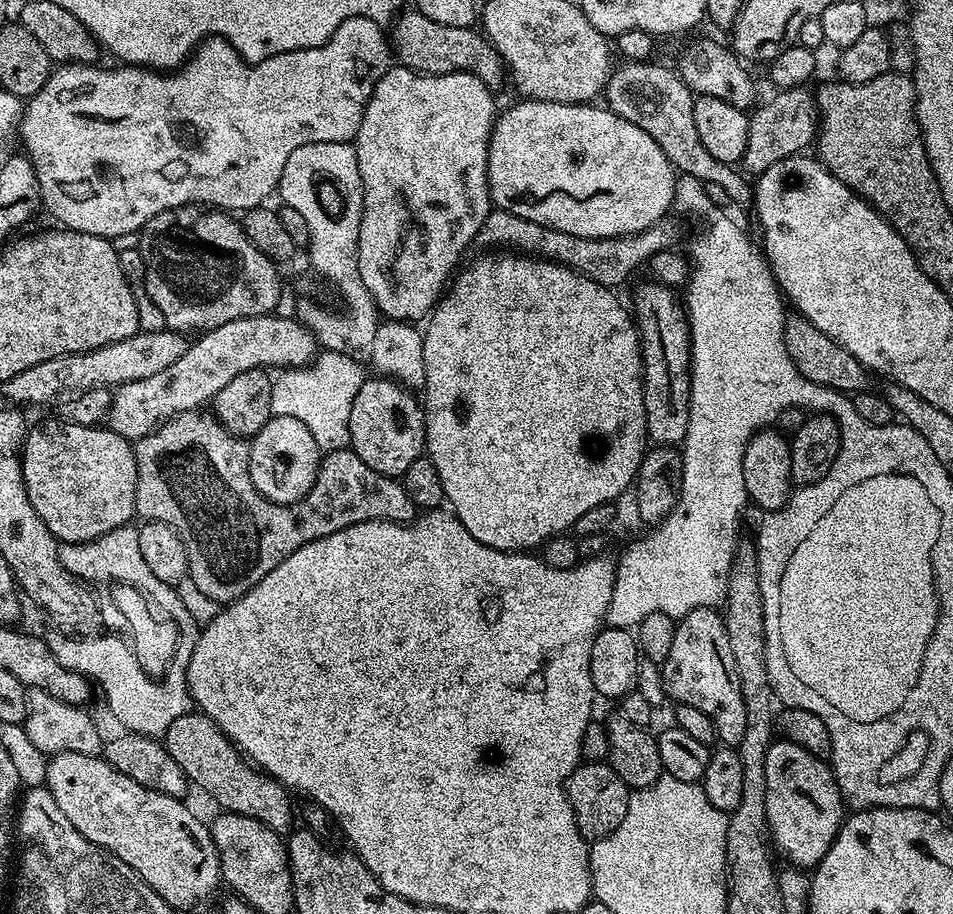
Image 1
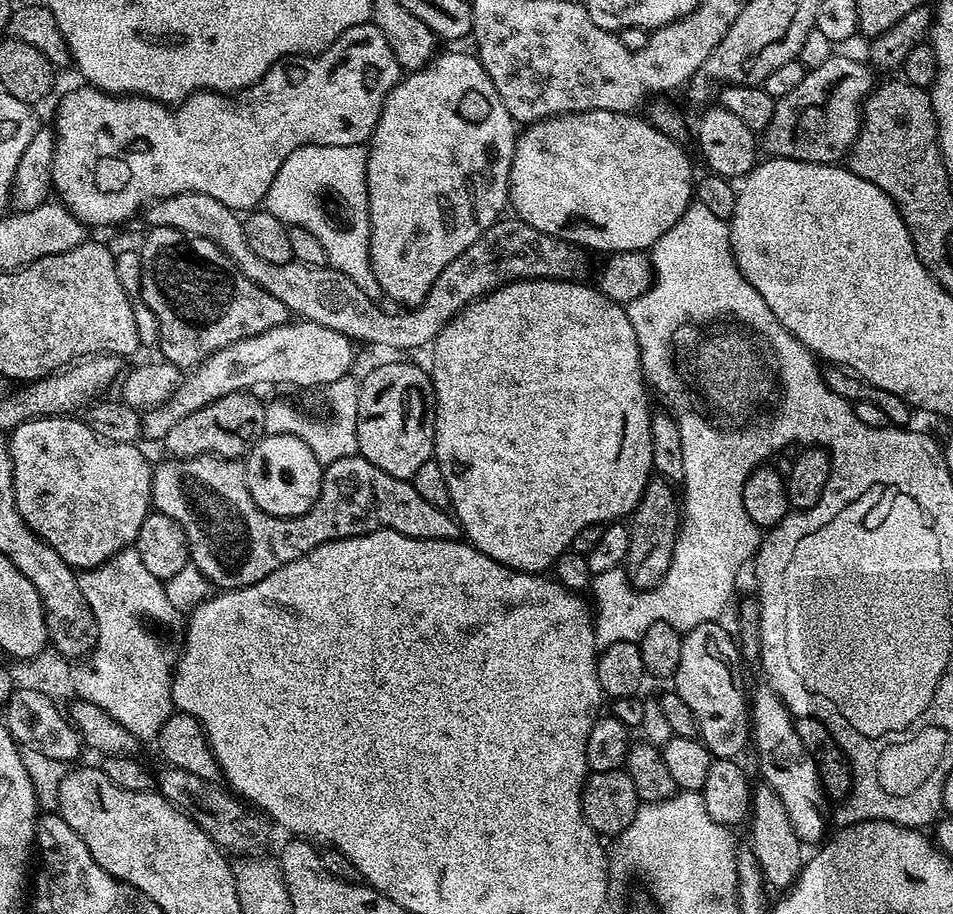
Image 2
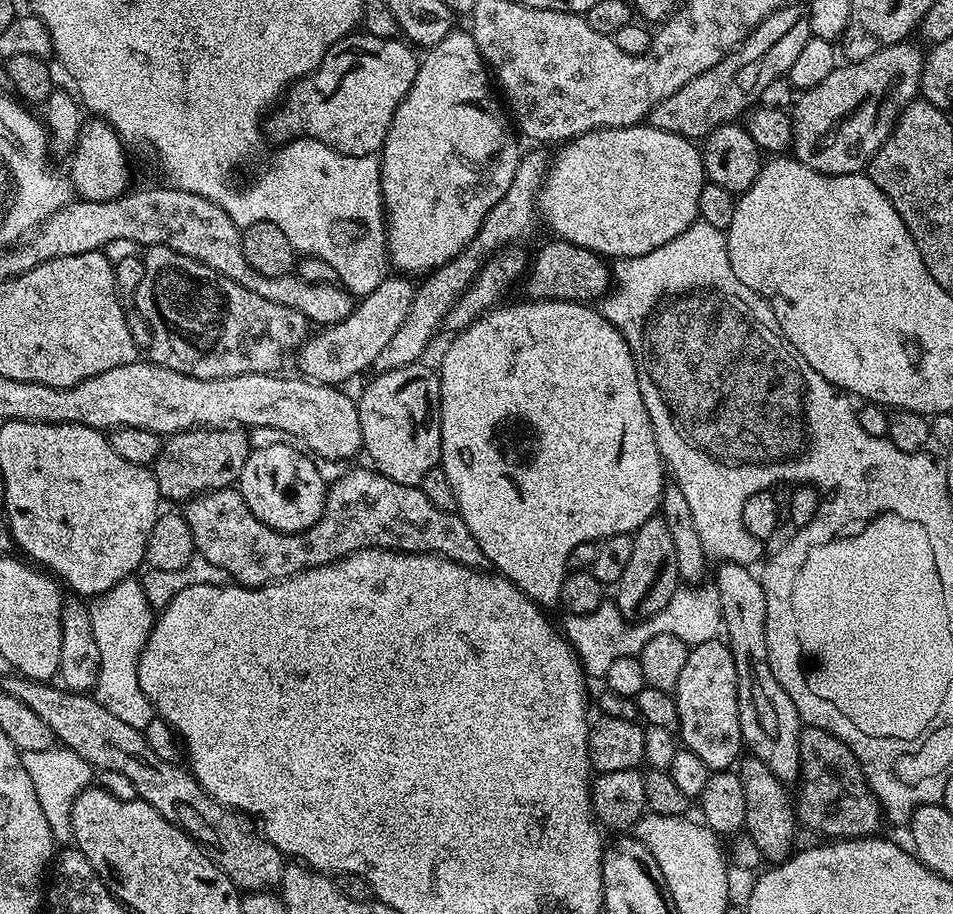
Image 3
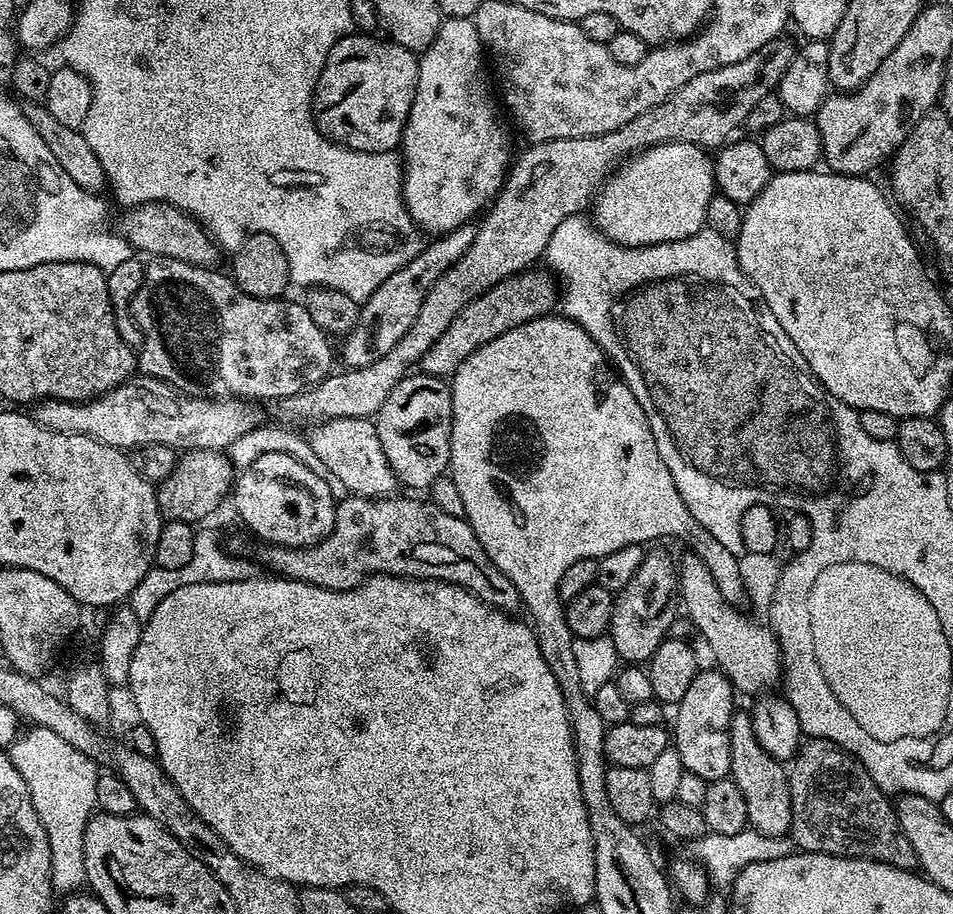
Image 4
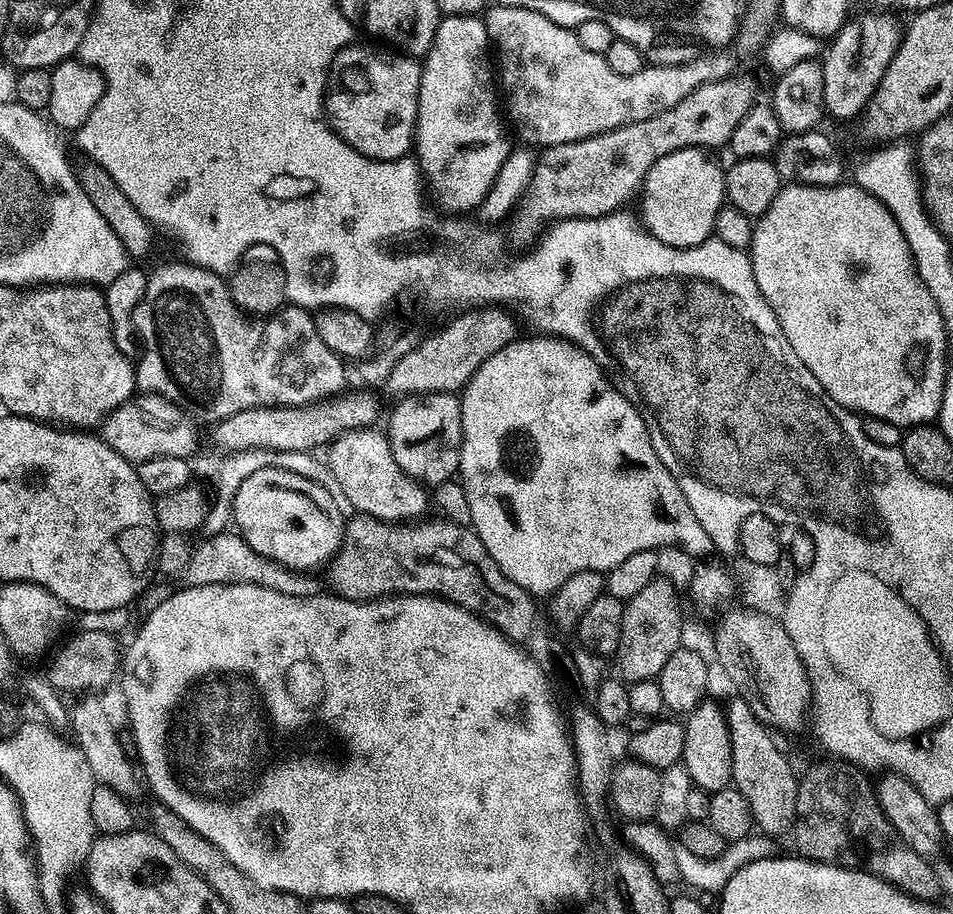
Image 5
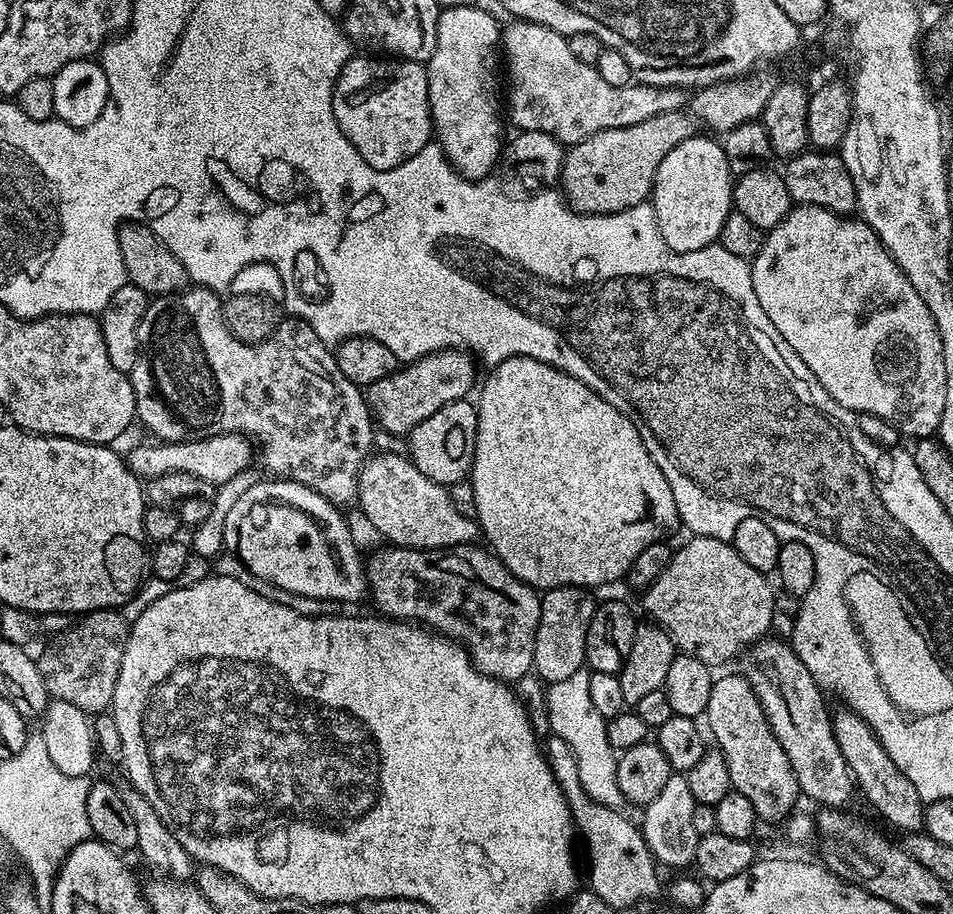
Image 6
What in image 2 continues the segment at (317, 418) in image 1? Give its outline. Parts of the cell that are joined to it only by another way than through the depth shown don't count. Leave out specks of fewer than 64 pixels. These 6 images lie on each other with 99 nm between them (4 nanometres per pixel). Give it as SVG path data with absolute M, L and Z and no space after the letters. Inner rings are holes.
M349 374L338 378L336 382L328 385L326 395L328 395L328 408L332 411L329 420L311 420L304 412L299 412L292 404L287 404L284 400L276 400L269 403L264 409L266 422L264 423L264 435L274 434L294 434L314 450L314 458L318 458L321 466L330 462L338 462L338 458L350 458L359 453L358 434L356 433L356 423L358 422L358 394L360 385L357 377Z

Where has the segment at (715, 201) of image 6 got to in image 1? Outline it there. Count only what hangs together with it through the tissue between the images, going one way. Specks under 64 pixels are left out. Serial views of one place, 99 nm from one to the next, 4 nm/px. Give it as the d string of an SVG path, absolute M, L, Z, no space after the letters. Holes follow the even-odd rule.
M521 99L520 104L499 113L492 126L492 134L488 137L488 192L496 208L506 210L510 214L518 214L518 218L526 218L530 222L538 222L538 226L550 226L554 230L562 230L562 234L574 234L578 238L614 238L615 236L633 236L658 221L665 219L674 208L676 198L676 181L678 172L667 160L662 147L645 130L639 129L633 122L620 117L607 106L595 108L595 103L559 104L545 100Z

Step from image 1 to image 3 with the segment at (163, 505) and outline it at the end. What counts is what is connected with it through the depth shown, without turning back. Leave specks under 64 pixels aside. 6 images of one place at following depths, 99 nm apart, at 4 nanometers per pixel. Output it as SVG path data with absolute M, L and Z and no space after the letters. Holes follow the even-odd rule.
M371 466L352 468L349 472L347 469L337 480L331 481L324 494L324 509L320 520L304 532L279 532L254 518L250 506L246 506L244 495L236 486L220 488L217 492L202 492L199 496L192 497L183 505L182 514L190 526L197 553L228 572L237 585L245 588L275 584L277 580L297 576L308 568L335 564L342 557L367 548L390 548L394 552L430 552L467 568L483 569L486 564L478 542L474 542L474 534L470 534L466 522L459 514L438 510L438 506L433 506L430 498L422 494L419 486L394 482Z

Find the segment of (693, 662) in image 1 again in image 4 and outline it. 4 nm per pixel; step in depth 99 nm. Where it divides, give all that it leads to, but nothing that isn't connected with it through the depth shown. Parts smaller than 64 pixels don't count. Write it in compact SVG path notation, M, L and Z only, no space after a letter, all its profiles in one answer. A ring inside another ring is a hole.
M719 670L713 672L697 671L694 682L690 682L690 690L675 705L676 712L676 732L674 728L674 746L678 750L678 758L682 758L684 771L690 774L698 774L698 778L706 781L723 780L730 773L730 722L732 713L737 711L737 693L734 687Z

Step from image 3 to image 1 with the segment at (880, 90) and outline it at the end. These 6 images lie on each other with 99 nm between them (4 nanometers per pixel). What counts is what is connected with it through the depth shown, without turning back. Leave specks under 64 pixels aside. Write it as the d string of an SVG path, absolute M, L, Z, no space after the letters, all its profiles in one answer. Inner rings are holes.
M807 87L777 91L773 100L766 101L764 105L761 103L751 113L750 131L742 161L745 173L765 172L770 166L774 166L774 162L782 162L786 158L803 153L807 149L804 147L807 144L809 147L815 141L818 135L818 116L814 111L813 97L808 91Z

